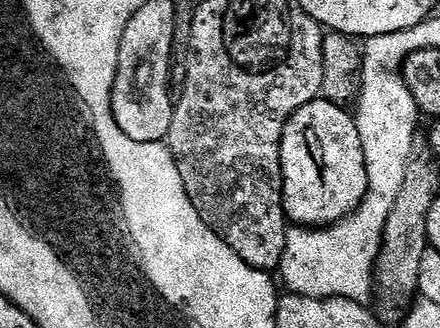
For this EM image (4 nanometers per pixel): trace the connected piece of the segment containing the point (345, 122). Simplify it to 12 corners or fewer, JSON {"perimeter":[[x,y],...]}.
{"perimeter":[[324,99],[283,131],[285,215],[324,227],[369,186],[354,114]]}

